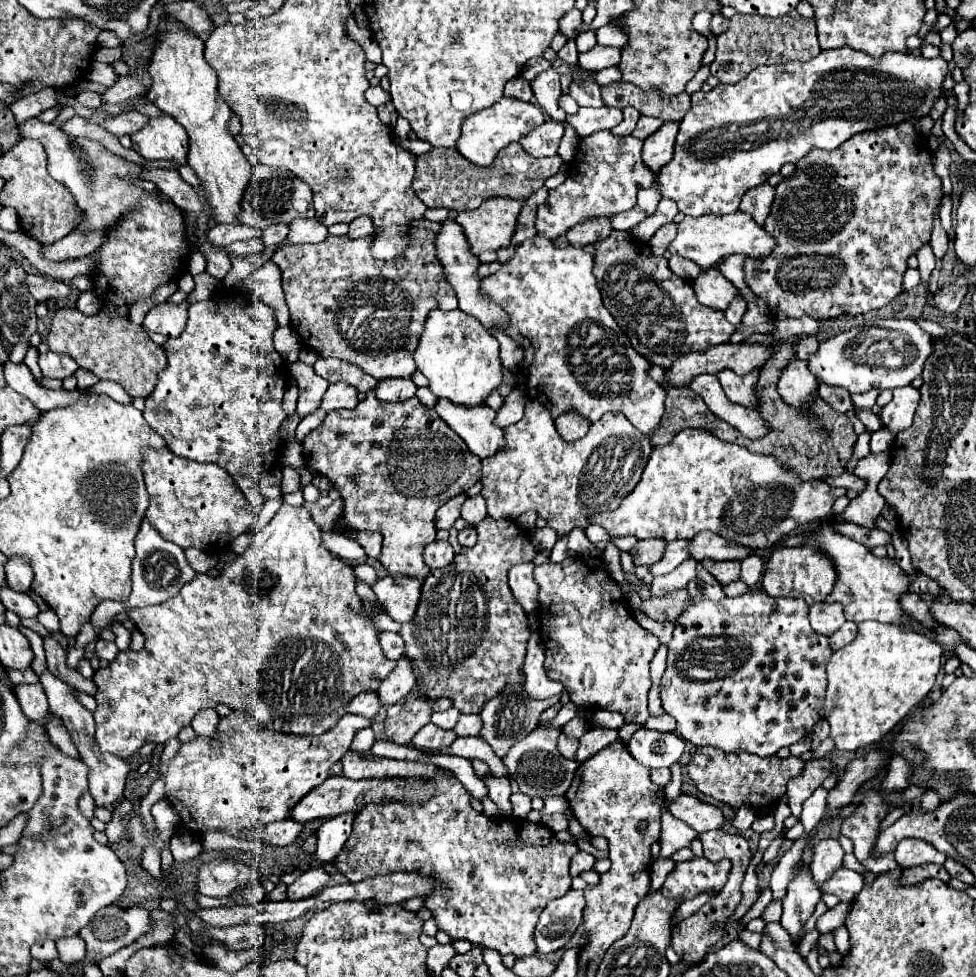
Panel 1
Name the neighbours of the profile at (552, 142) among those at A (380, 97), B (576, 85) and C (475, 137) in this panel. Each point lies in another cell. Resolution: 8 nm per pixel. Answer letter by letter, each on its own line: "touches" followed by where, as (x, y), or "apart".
A: apart
B: apart
C: touches (533, 129)

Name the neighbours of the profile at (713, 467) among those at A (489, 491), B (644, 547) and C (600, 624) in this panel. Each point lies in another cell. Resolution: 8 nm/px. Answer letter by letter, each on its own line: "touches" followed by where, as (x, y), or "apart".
A: touches (625, 495)
B: touches (655, 537)
C: apart

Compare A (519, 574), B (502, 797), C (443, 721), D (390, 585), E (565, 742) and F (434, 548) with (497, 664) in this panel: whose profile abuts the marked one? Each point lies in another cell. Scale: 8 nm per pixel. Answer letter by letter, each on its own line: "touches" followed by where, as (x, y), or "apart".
A: touches (510, 586)
B: apart
C: touches (457, 709)
D: touches (416, 606)
E: apart
F: touches (445, 565)

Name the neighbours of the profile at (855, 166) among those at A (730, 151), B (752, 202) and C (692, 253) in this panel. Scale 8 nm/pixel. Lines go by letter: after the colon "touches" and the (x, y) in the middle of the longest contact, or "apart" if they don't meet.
A: touches (852, 136)
B: touches (770, 207)
C: touches (770, 250)

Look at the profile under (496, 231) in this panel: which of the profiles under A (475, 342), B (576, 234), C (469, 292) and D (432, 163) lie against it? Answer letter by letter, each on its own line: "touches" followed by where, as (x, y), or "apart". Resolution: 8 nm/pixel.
A: apart
B: apart
C: touches (464, 237)
D: touches (487, 199)

